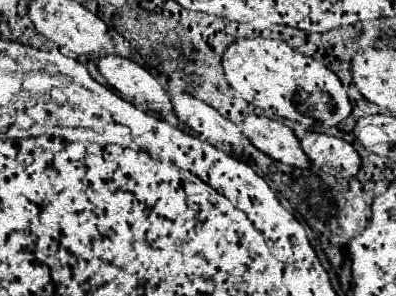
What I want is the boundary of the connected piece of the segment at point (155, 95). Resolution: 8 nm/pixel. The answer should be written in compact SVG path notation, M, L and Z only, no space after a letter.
M105 56L97 68L111 88L133 98L137 104L145 104L161 114L171 110L171 96L165 94L161 82L137 62L125 56Z

